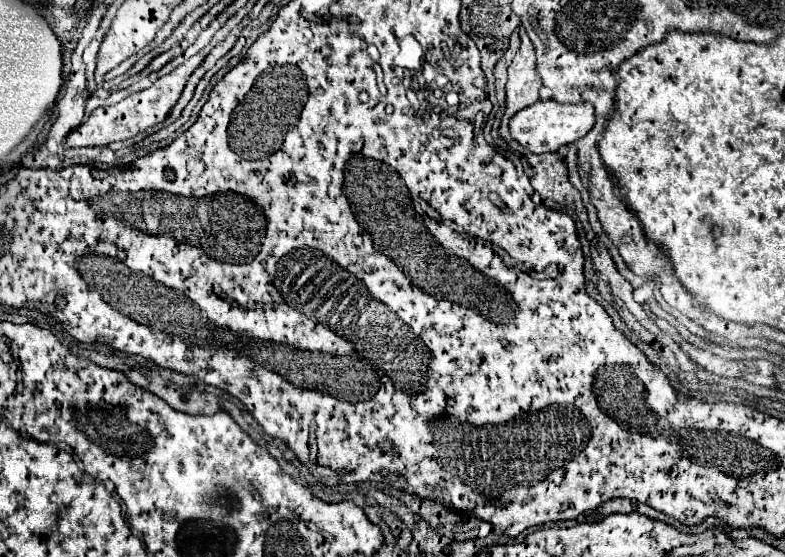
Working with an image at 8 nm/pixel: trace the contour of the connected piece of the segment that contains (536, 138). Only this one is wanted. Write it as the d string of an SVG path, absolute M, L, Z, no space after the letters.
M549 99L549 101L535 101L533 105L515 113L509 123L509 129L511 129L511 137L517 139L529 151L551 153L551 151L557 151L561 145L573 143L581 135L589 133L593 123L595 123L595 111L591 103L567 105L567 103L557 103Z

